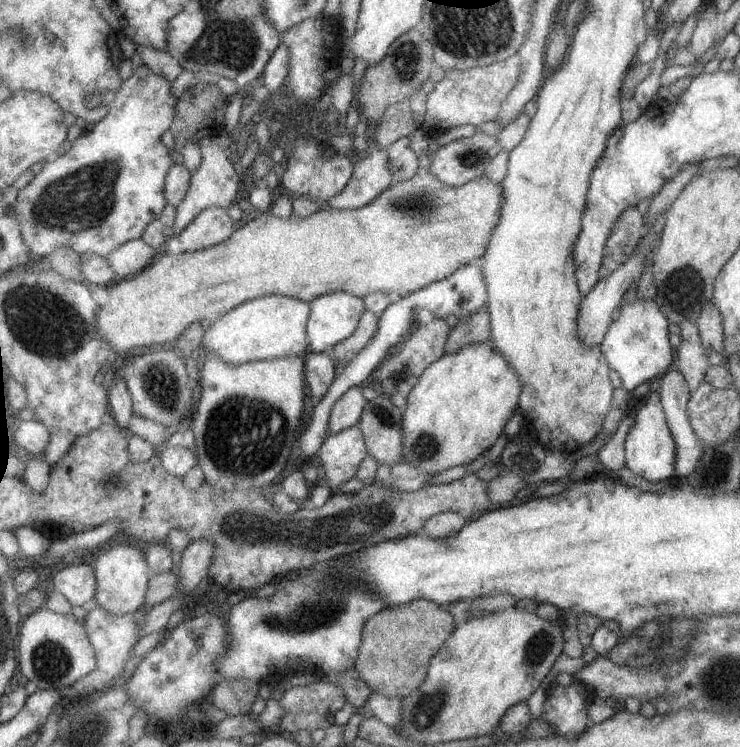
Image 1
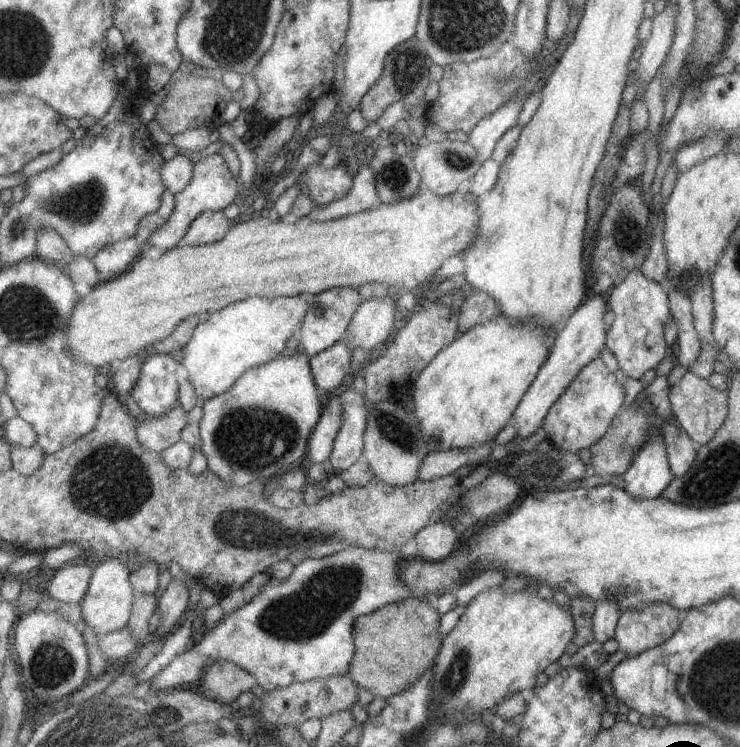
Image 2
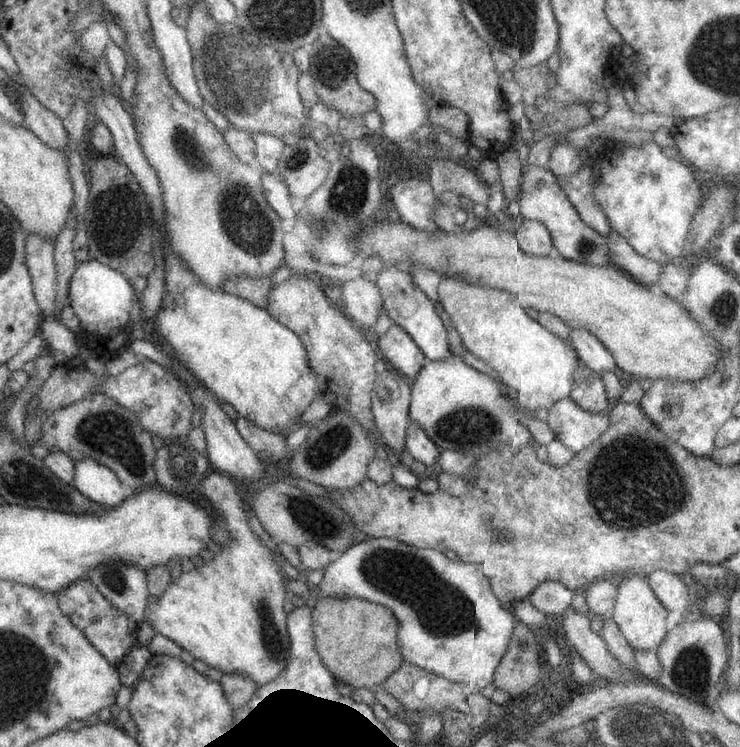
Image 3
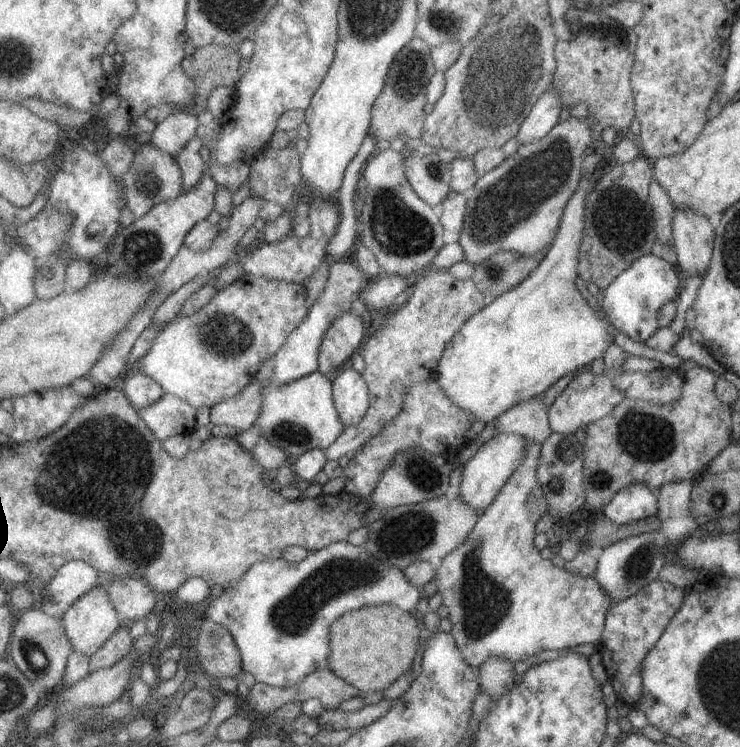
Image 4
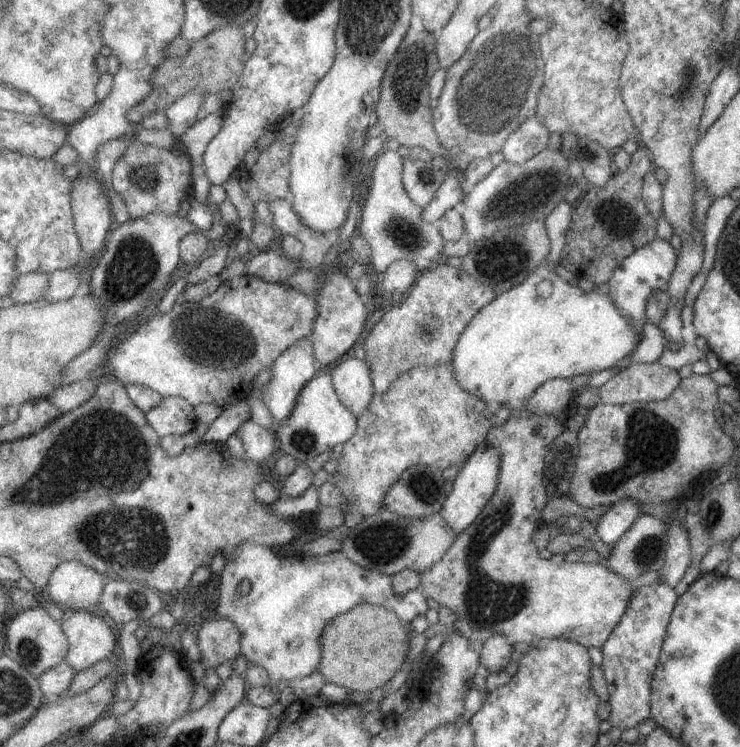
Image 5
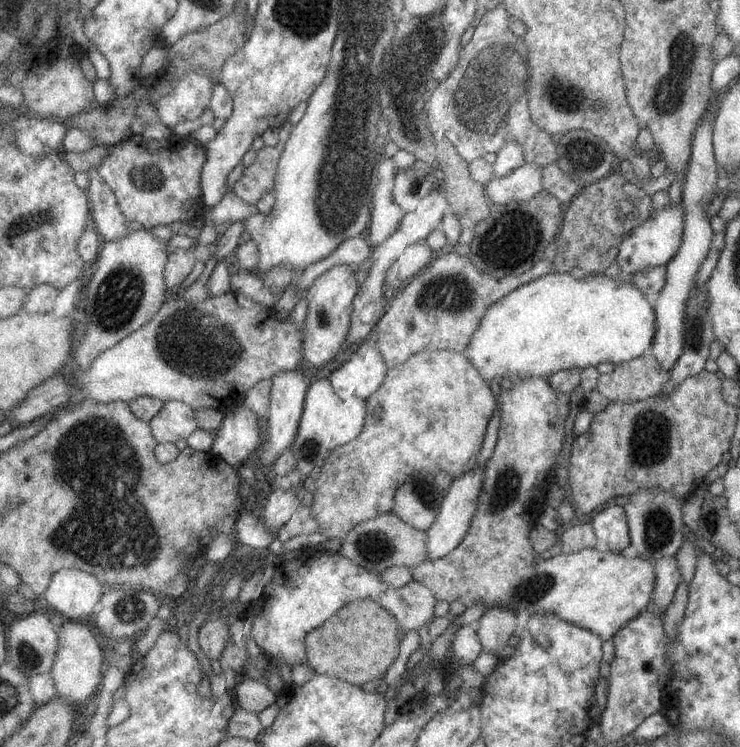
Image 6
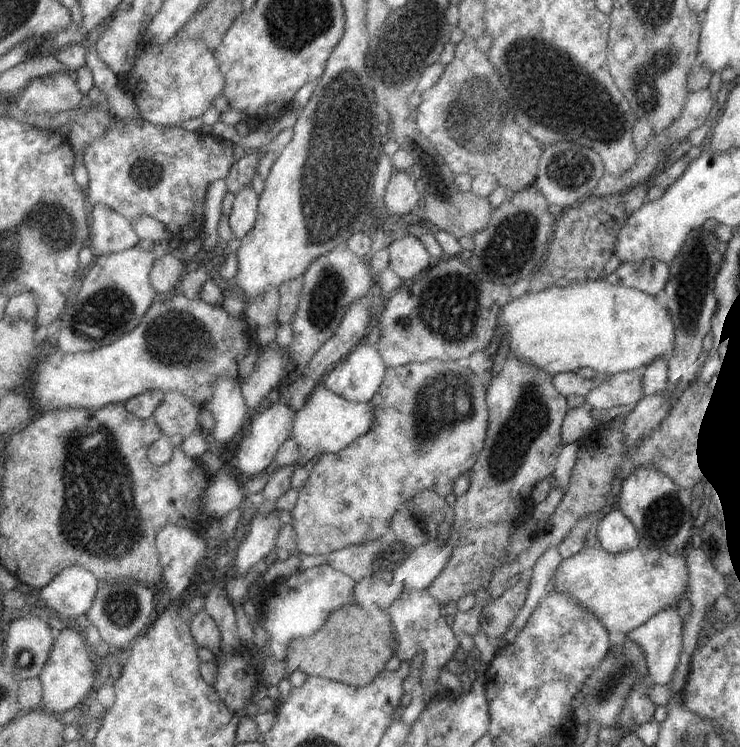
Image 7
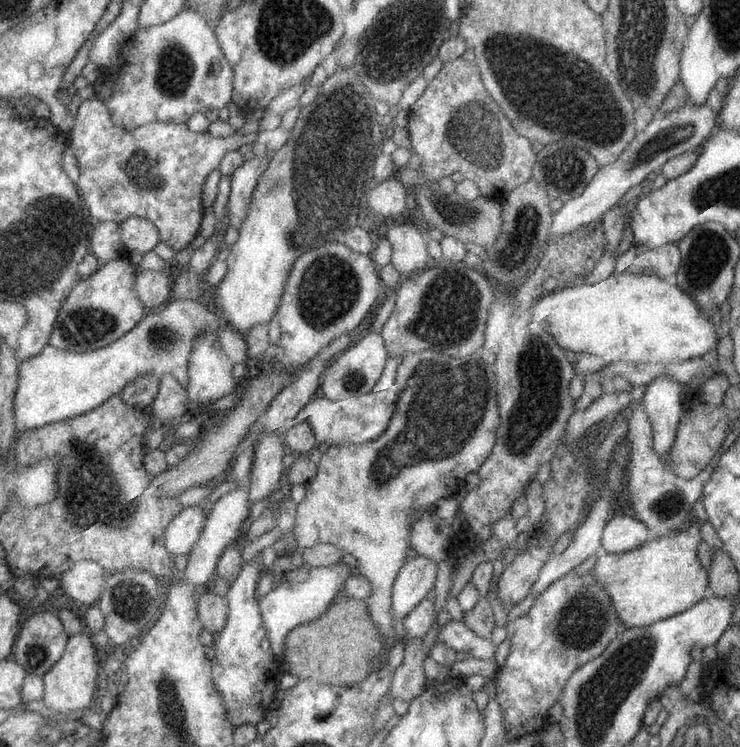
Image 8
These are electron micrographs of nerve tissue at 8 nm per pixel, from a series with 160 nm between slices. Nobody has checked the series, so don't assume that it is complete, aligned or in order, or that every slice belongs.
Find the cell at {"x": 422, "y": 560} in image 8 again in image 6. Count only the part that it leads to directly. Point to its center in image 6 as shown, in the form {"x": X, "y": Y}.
{"x": 460, "y": 503}

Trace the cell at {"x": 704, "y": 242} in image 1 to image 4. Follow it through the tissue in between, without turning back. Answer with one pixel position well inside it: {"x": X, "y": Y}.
{"x": 737, "y": 147}

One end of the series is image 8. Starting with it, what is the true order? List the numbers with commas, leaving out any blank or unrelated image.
8, 7, 6, 5, 4, 3, 2, 1

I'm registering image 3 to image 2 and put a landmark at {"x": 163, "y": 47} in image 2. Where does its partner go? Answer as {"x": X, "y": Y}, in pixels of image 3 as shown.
{"x": 576, "y": 52}

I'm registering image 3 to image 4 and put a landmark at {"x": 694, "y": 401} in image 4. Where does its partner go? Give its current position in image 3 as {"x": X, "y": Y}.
{"x": 45, "y": 396}

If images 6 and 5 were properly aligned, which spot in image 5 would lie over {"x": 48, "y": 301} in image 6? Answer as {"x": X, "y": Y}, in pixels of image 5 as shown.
{"x": 50, "y": 295}

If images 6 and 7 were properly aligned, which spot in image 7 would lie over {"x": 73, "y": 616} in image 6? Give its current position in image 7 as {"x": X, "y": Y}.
{"x": 70, "y": 614}

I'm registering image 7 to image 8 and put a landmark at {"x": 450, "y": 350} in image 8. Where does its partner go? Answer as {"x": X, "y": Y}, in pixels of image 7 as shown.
{"x": 452, "y": 350}

